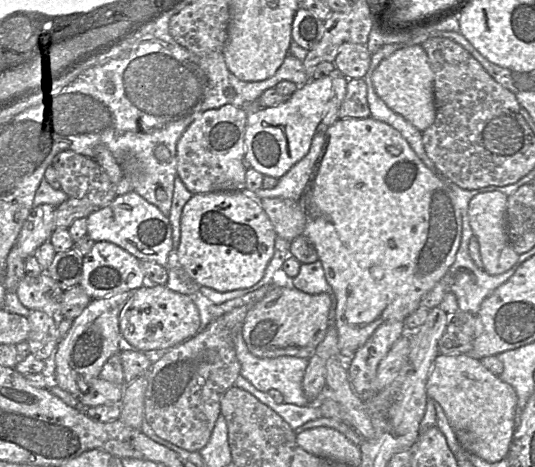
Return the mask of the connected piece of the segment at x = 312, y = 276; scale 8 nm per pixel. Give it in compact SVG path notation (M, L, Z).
M319 259L314 263L302 263L298 275L291 280L291 285L308 294L327 293L330 295L330 320L333 321L335 319L337 296L327 282L322 263Z

